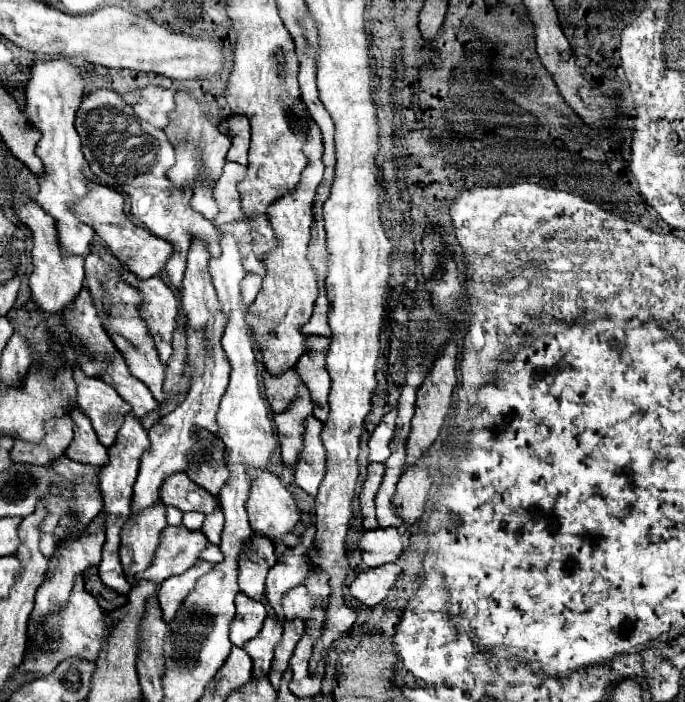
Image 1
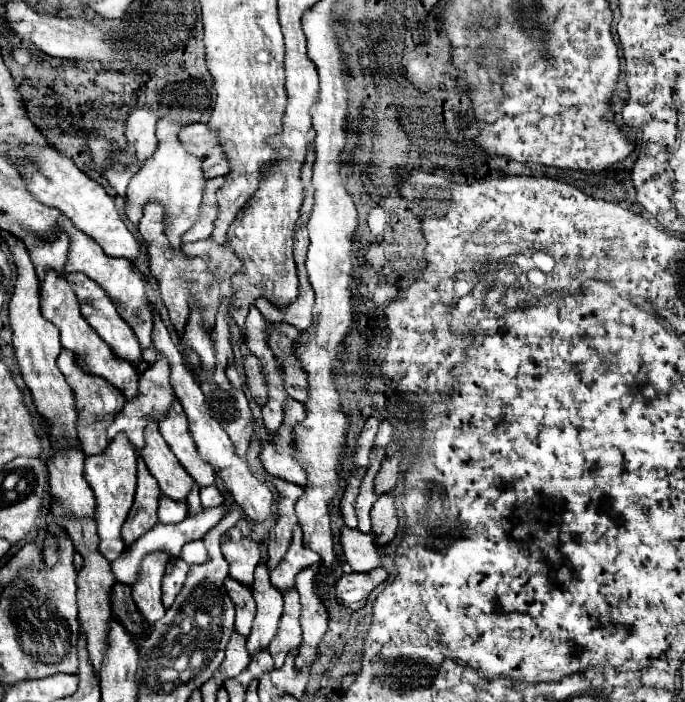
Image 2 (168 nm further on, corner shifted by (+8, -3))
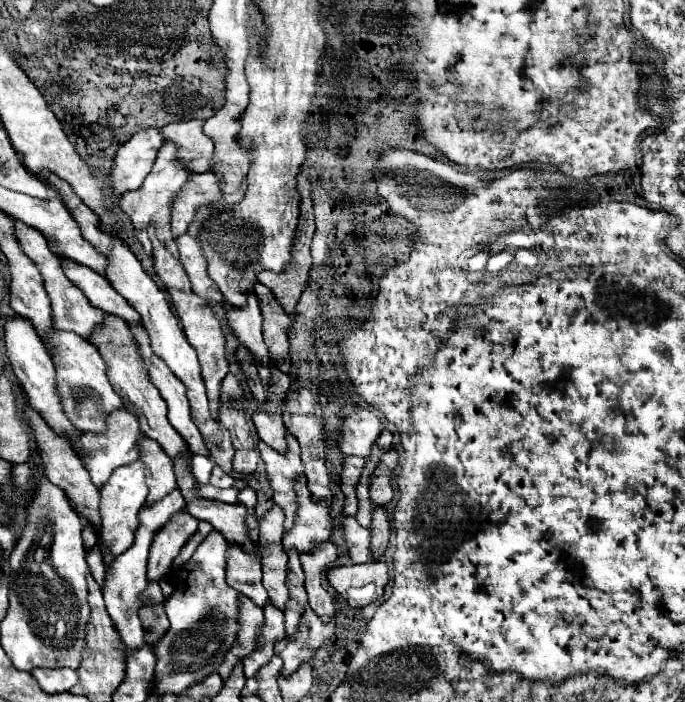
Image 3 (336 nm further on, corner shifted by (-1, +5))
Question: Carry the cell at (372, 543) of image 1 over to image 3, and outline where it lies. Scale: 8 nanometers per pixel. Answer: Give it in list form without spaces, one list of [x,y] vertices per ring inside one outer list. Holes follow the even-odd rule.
[[[344,517],[344,541],[354,563],[370,563],[370,529],[364,529],[356,517]]]

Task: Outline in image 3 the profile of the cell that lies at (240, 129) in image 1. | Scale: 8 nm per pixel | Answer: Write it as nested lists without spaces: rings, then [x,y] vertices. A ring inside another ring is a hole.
[[[182,121],[168,123],[160,129],[164,141],[172,141],[180,149],[180,161],[188,165],[190,173],[210,171],[210,159],[214,151],[214,143],[202,133],[204,121]]]

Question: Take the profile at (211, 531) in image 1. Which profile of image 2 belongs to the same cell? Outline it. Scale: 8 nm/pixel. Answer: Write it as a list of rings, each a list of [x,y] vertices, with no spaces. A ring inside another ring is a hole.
[[[215,485],[201,487],[199,497],[201,497],[201,505],[203,505],[203,509],[211,509],[211,507],[219,507],[219,505],[223,505],[223,495],[219,493],[219,489],[217,489]]]

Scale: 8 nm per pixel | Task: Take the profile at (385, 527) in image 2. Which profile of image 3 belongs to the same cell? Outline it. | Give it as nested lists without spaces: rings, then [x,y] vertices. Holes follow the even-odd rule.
[[[376,507],[372,511],[370,533],[372,533],[372,557],[374,561],[380,561],[380,557],[384,555],[388,547],[388,537],[390,537],[390,523],[388,523],[388,513],[384,507]]]

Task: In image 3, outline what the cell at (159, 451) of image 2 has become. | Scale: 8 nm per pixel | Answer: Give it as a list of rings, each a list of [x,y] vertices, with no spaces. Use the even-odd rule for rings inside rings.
[[[104,315],[104,317],[108,317],[108,325],[104,325],[104,329],[96,329],[96,333],[92,333],[92,337],[88,337],[88,341],[92,345],[96,345],[98,353],[106,361],[108,379],[110,379],[114,391],[124,401],[124,407],[136,409],[136,417],[140,417],[140,425],[144,429],[144,435],[150,439],[156,439],[170,457],[176,457],[176,453],[186,451],[186,441],[180,437],[180,433],[170,425],[170,421],[166,417],[166,413],[168,413],[166,403],[148,379],[144,361],[140,359],[138,345],[134,343],[134,337],[128,329],[128,323],[120,321],[120,317],[110,317],[110,315]]]

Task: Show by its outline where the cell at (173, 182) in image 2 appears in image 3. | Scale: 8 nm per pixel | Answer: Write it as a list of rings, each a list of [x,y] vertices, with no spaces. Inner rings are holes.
[[[166,141],[158,153],[158,159],[152,167],[152,171],[148,173],[148,177],[144,179],[142,187],[136,191],[128,191],[120,197],[120,209],[122,213],[126,213],[134,225],[134,237],[142,243],[144,251],[148,255],[152,255],[152,247],[150,247],[150,239],[148,239],[148,227],[150,223],[154,223],[156,229],[156,237],[162,245],[166,245],[166,249],[178,257],[178,249],[174,243],[174,237],[170,235],[170,211],[172,211],[172,199],[174,195],[180,191],[180,187],[186,183],[186,179],[190,177],[190,171],[186,171],[176,159],[176,145],[172,145],[170,141]]]

